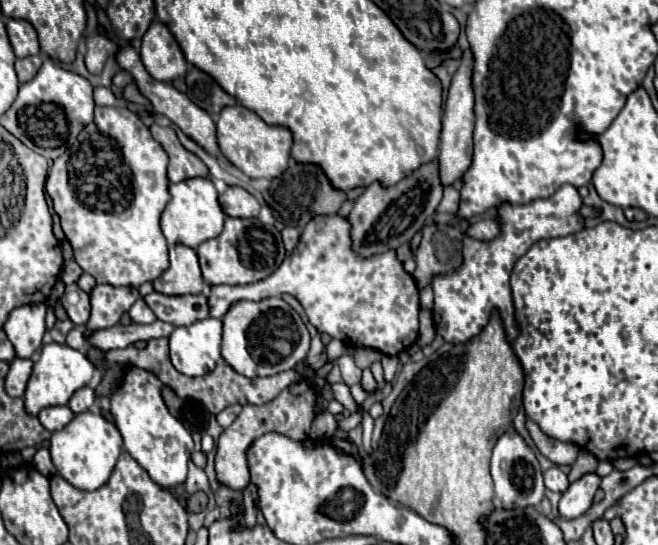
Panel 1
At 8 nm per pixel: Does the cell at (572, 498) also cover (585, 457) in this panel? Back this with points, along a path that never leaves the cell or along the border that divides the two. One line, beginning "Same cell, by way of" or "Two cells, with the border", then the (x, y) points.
Two cells, with the border (570, 483), (578, 481), (580, 478), (582, 478), (583, 475), (586, 475), (587, 473), (595, 472)

